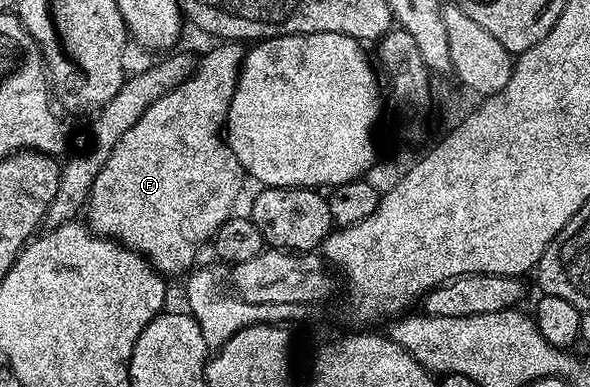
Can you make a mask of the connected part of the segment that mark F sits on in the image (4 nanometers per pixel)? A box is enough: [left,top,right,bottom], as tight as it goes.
[87,41,246,274]

